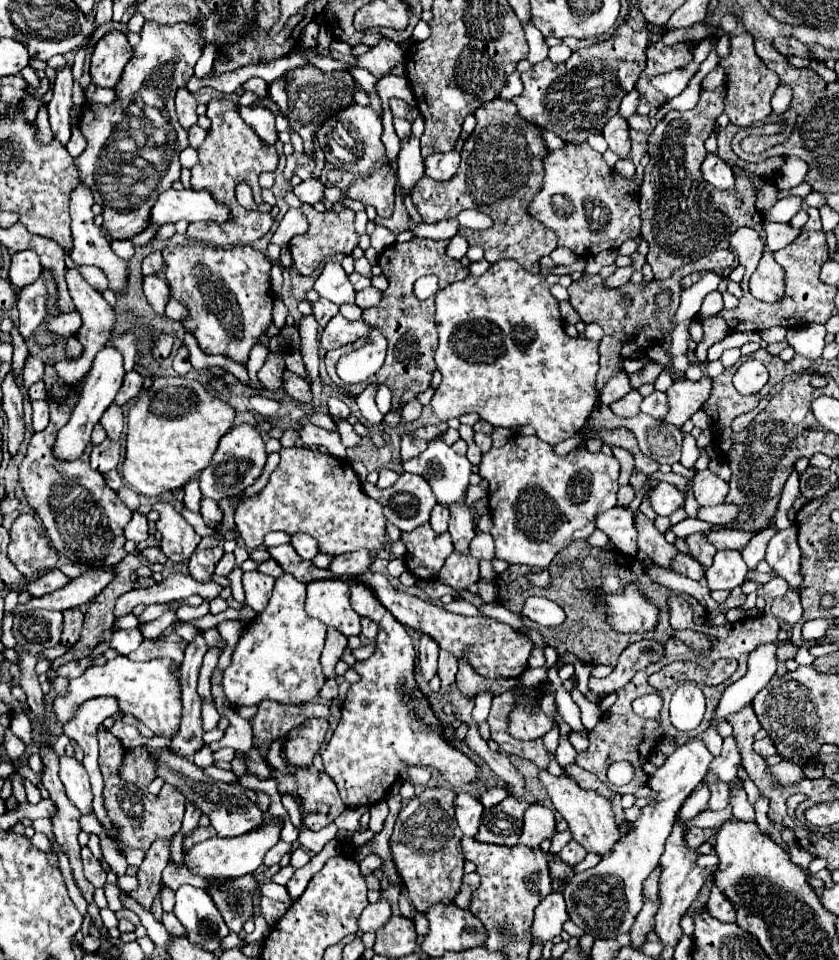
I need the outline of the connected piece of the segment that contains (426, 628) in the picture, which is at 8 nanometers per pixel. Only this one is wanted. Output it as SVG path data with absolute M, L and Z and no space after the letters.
M366 571L360 575L360 581L364 581L366 585L370 585L376 593L376 597L380 599L380 603L404 625L410 627L418 633L424 633L428 637L432 637L440 649L452 653L456 659L466 659L468 665L482 677L488 679L516 679L524 673L524 669L528 667L528 655L532 649L532 641L528 637L518 635L510 625L488 619L488 617L462 617L462 615L454 615L444 611L440 605L434 605L430 601L424 601L416 595L398 591L390 585L390 581L382 575L382 573L372 573Z

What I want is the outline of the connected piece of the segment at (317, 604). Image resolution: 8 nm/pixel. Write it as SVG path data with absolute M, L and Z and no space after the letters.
M320 579L306 585L306 609L324 625L336 627L346 637L361 633L361 619L350 605L350 589L342 579Z

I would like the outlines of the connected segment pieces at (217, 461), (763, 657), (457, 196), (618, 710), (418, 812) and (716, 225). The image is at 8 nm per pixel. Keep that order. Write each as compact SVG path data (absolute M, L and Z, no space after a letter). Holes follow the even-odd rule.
M240 425L232 431L228 431L220 439L216 455L212 457L212 463L200 475L202 499L210 497L214 501L220 501L220 499L230 499L236 493L244 491L248 485L252 485L260 477L260 473L266 465L266 457L268 455L266 455L266 449L264 449L264 441L254 427Z
M780 641L772 643L772 645L762 645L760 649L750 653L748 673L724 691L720 705L714 713L716 719L726 719L726 715L732 715L732 713L740 711L744 705L752 703L752 697L772 679L772 675L776 671L778 661L776 661L774 651L778 645L780 645Z
M496 97L480 105L474 111L474 117L476 127L464 141L462 161L456 175L448 181L432 181L424 175L412 191L412 203L424 223L454 219L464 209L476 209L490 215L494 221L490 229L460 229L460 235L470 245L480 245L490 263L512 259L528 271L540 271L538 261L556 249L556 235L536 219L530 219L526 207L540 191L540 181L544 177L544 153L548 153L548 147L540 139L538 127L524 121L512 101Z
M664 659L658 661L658 663L648 665L646 669L640 669L640 671L632 677L632 681L618 691L618 699L616 699L616 703L608 709L606 719L602 719L602 723L598 723L598 725L588 733L590 747L588 747L586 751L582 751L582 753L576 755L576 765L580 765L582 769L594 773L602 783L608 783L607 771L612 763L616 763L616 761L628 761L628 763L636 769L636 775L634 775L634 779L632 779L628 785L624 785L624 787L614 787L614 791L616 791L618 795L636 793L640 787L644 787L644 785L648 783L648 775L640 769L642 763L648 761L648 755L650 755L650 751L654 749L654 745L658 743L658 739L662 737L662 733L664 733L664 735L679 734L679 731L676 731L674 725L670 723L668 707L670 697L672 698L677 686L660 691L660 697L662 697L662 701L664 701L664 703L662 703L662 719L660 719L660 723L654 721L654 719L638 717L638 715L632 711L632 701L634 701L636 697L642 697L642 695L646 695L646 693L658 693L654 687L650 687L648 677L650 677L650 673L660 671L662 667L664 667ZM638 721L640 721L640 723L638 723Z
M426 787L406 807L400 815L390 837L392 859L396 871L406 885L408 899L416 911L428 909L436 903L452 903L462 885L464 875L464 855L460 849L462 833L454 817L454 791L444 787Z
M702 91L696 109L690 113L666 113L650 135L650 167L644 169L644 183L640 189L642 209L642 237L648 243L646 263L654 271L654 279L664 281L674 269L698 261L714 249L726 249L728 235L738 227L754 229L760 239L766 239L762 227L762 213L754 207L756 189L748 181L748 171L738 173L736 189L718 191L704 181L700 163L706 157L704 141L714 131L716 117L724 111L722 95L716 91Z

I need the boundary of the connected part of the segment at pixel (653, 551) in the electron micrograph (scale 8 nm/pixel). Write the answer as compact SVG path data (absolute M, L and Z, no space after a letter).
M642 511L634 513L634 525L638 529L638 547L640 547L640 551L644 551L656 565L668 569L670 563L672 563L674 553L678 553L676 547L666 543L664 535L654 527L654 523Z

